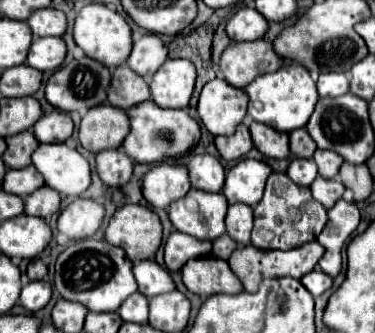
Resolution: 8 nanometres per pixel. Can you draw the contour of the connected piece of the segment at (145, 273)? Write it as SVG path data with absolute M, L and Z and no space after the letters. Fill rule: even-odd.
M155 260L135 262L133 274L135 274L135 280L139 284L139 292L145 294L147 298L175 290L171 274L165 268L161 268Z

